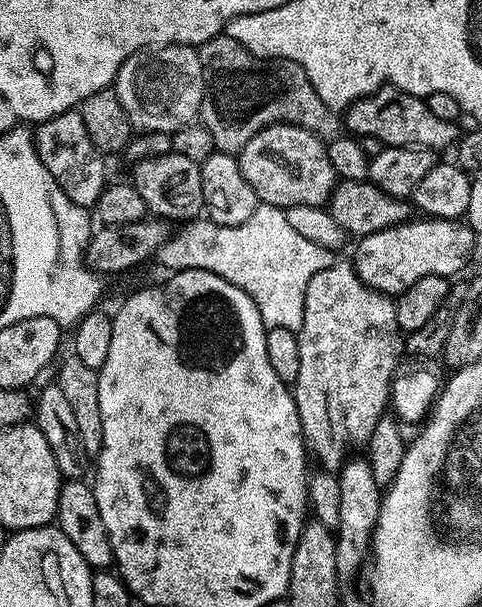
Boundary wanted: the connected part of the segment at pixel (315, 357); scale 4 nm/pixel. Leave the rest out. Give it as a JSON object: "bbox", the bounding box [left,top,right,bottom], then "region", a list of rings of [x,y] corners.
{"bbox":[294,260,406,470],"region":[[[337,260],[310,279],[310,287],[306,287],[304,322],[298,330],[298,379],[294,383],[294,396],[304,444],[311,456],[320,460],[319,468],[339,470],[350,456],[348,448],[363,446],[370,439],[374,427],[378,427],[378,419],[389,408],[392,377],[402,362],[400,352],[403,354],[405,349],[406,337],[396,322],[395,300],[387,293],[371,289],[356,274],[351,260]]]}

